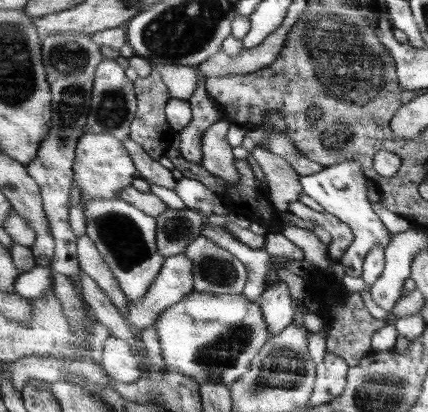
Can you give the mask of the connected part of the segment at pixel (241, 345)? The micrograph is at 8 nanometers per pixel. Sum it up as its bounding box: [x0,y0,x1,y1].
[154,290,268,386]

